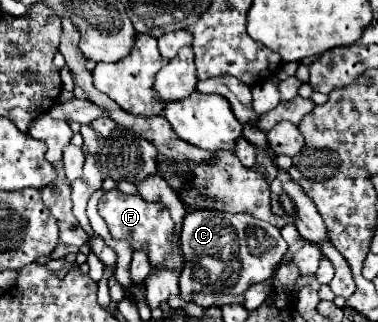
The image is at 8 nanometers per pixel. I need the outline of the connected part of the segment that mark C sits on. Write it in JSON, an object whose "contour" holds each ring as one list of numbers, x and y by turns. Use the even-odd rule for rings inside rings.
{"contour":[[189,212,181,230,181,252,185,258,179,286,181,296,191,300,191,294,243,294,249,286,269,280,275,268,287,254,287,242,281,232,263,220,253,220,249,214,227,214,227,212],[227,252,227,266,223,266]]}

